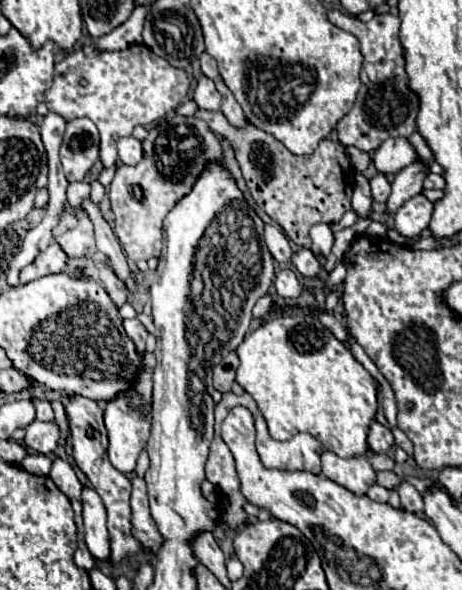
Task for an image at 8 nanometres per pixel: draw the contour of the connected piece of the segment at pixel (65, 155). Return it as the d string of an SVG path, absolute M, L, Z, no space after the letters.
M77 118L67 122L59 156L67 180L83 180L93 162L99 158L97 126L89 118Z

